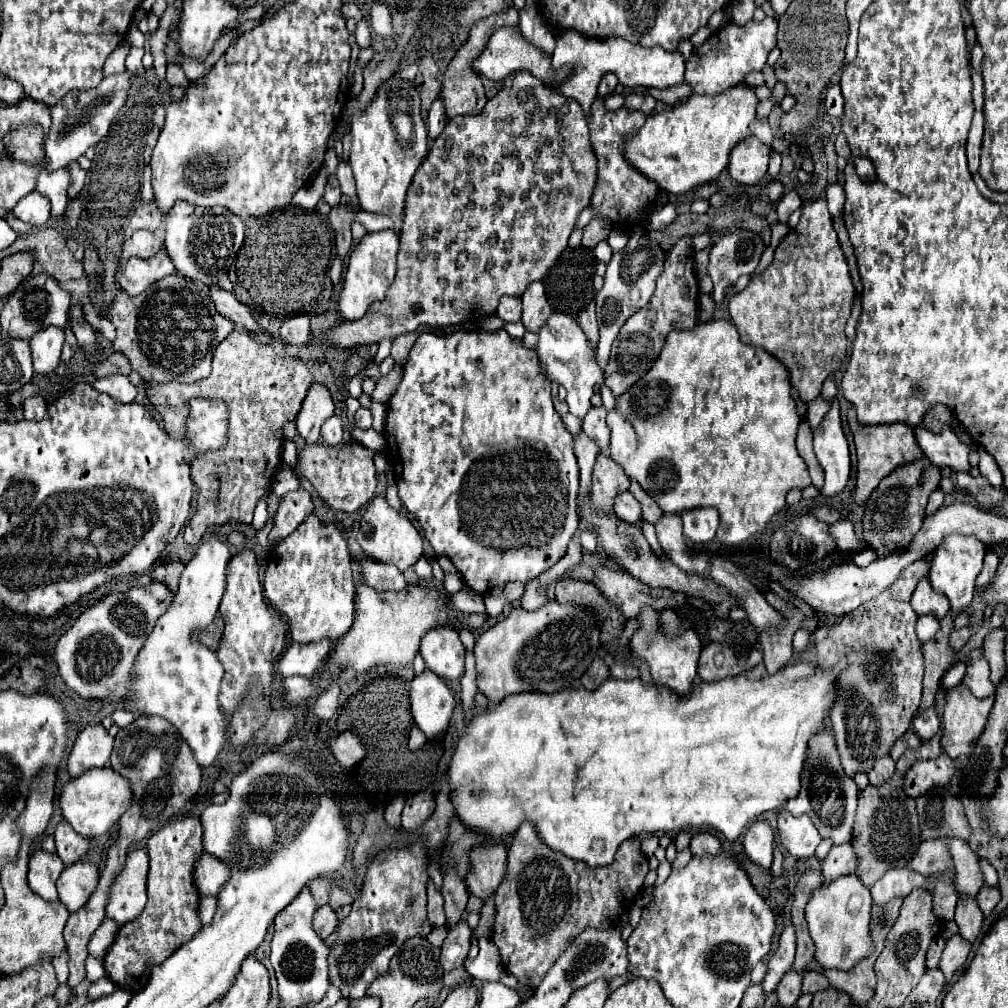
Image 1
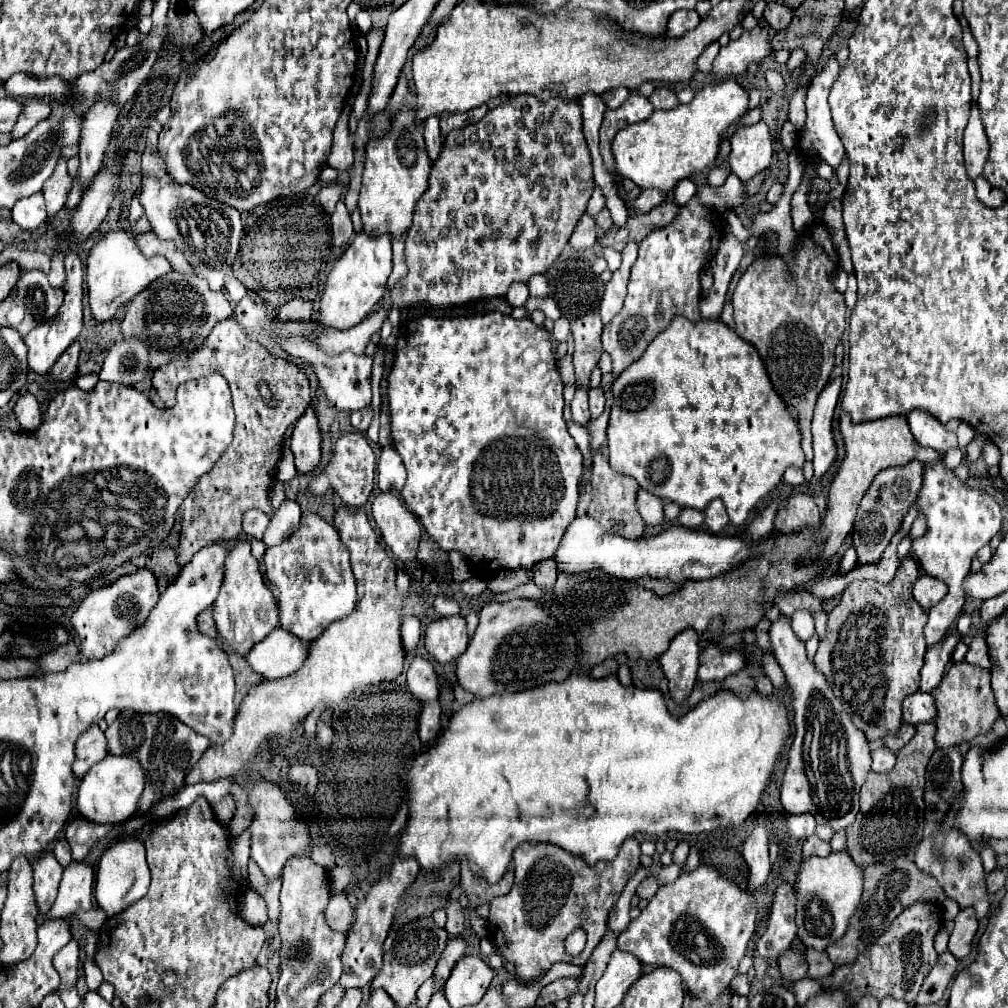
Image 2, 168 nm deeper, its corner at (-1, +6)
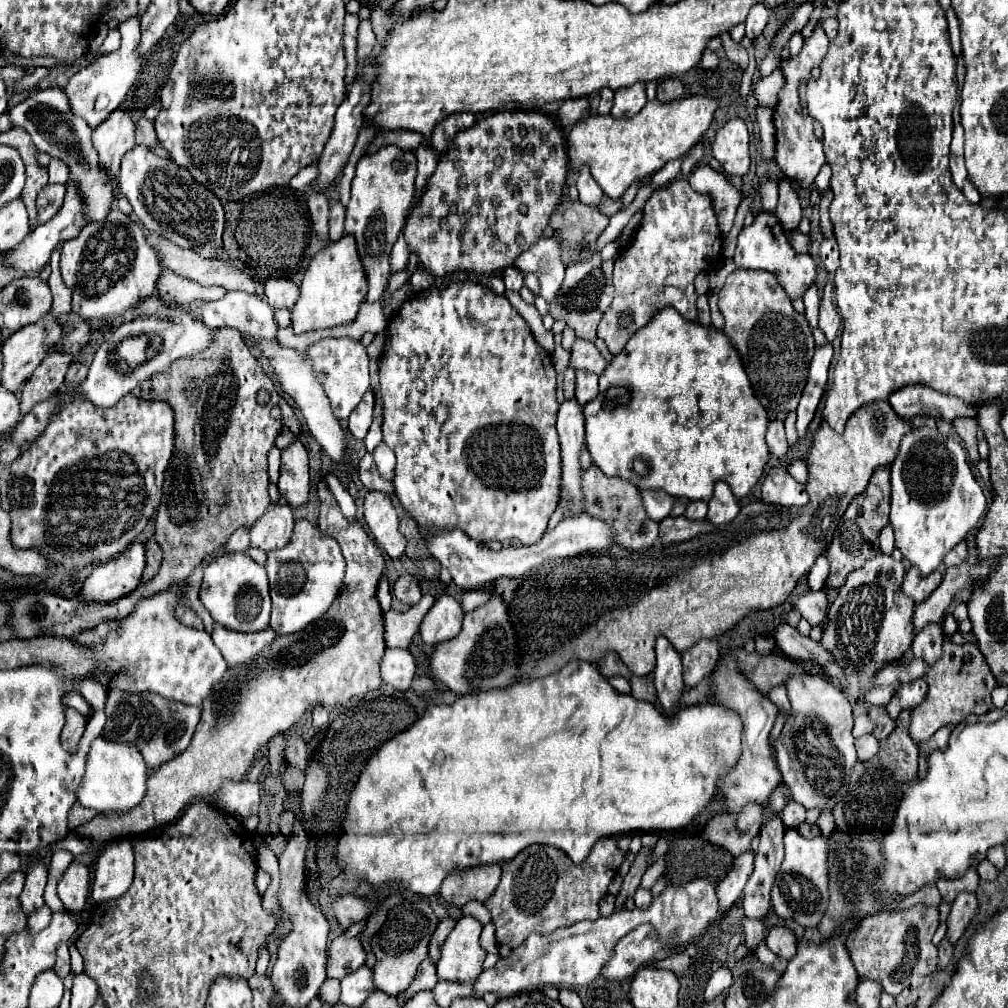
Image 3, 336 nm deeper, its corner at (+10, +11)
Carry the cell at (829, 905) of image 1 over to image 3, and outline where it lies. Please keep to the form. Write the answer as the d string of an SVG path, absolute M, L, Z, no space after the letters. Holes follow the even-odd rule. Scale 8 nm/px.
M786 829L784 845L786 857L782 861L780 871L776 873L770 893L772 909L780 919L792 917L796 923L804 927L816 927L828 905L828 865L826 865L828 843L822 835L806 839L798 833L798 829Z

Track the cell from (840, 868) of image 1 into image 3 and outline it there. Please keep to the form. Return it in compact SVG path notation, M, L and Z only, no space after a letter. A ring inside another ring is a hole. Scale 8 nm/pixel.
M822 809L820 811L818 825L820 825L820 831L822 831L824 837L828 837L834 831L834 817L832 817L832 811L830 809Z

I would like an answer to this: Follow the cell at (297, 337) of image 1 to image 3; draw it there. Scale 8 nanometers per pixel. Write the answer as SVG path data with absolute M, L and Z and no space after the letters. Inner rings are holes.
M268 277L264 289L266 301L272 309L292 309L298 301L298 285L286 277Z

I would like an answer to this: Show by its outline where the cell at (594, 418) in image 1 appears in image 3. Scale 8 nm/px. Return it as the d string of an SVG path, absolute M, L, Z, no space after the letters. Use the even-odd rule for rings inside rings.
M576 371L576 399L580 405L592 401L598 393L598 375L588 371Z

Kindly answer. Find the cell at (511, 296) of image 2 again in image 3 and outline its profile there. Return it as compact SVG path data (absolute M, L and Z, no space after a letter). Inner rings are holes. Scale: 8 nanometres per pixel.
M512 267L512 269L504 269L504 283L506 283L506 289L510 291L520 291L522 289L522 271Z

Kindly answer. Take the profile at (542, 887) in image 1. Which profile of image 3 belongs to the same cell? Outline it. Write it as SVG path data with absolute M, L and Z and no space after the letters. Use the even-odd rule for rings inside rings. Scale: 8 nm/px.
M602 837L592 847L584 863L574 865L570 857L552 845L530 845L512 861L502 863L502 881L484 901L496 925L500 945L516 949L530 933L552 933L558 927L574 925L598 917L598 901L608 893L608 885L618 873L626 855L618 849L614 837Z

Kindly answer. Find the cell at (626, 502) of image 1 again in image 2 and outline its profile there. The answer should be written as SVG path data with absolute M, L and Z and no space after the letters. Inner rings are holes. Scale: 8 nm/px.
M639 488L637 494L637 510L643 522L649 526L657 526L663 522L663 500L643 488Z

